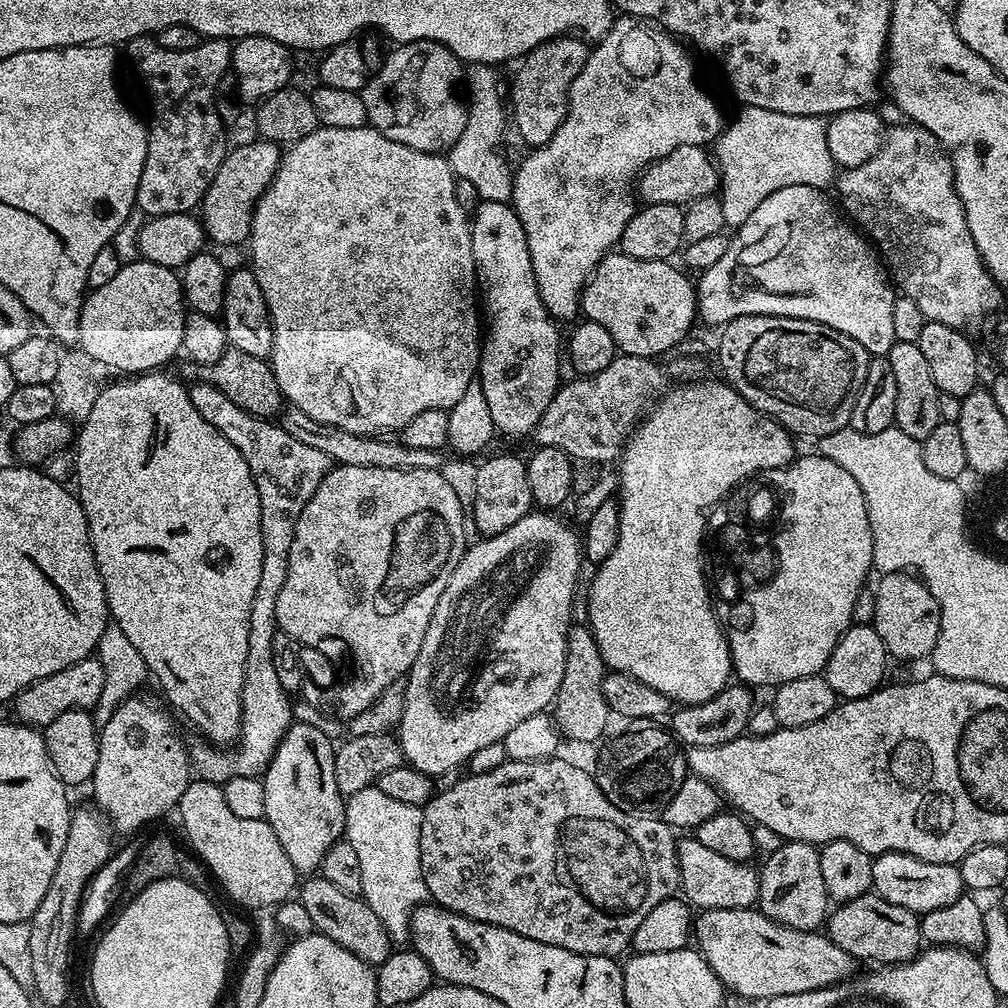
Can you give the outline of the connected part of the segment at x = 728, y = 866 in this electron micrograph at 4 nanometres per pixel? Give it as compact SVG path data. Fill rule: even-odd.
M695 838L681 839L676 846L680 867L679 891L693 909L734 910L753 907L760 899L760 874L751 863L722 858L715 850L702 846Z

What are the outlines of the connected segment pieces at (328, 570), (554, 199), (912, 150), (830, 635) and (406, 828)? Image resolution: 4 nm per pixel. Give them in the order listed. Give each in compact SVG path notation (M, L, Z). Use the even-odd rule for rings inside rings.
M345 464L329 468L318 490L314 490L314 498L306 502L306 510L302 510L302 518L298 518L298 526L294 526L294 542L290 546L290 570L286 570L286 582L278 594L276 626L279 631L294 638L297 644L305 649L316 648L319 644L324 644L320 648L321 654L332 656L335 652L340 652L345 648L352 660L345 662L340 677L333 684L326 685L325 688L320 684L305 683L302 689L305 701L313 704L325 715L334 716L344 722L356 716L360 711L366 710L380 693L395 685L401 678L407 677L409 670L412 669L414 658L418 658L418 650L422 650L422 638L426 638L430 618L434 618L434 606L438 606L438 598L442 598L442 590L446 590L450 582L450 574L454 574L458 562L464 557L465 521L466 511L458 502L453 487L446 482L440 470L382 470L378 466L346 466Z
M636 18L617 19L610 31L589 51L586 66L582 66L578 78L574 78L568 91L568 113L562 126L558 126L558 130L554 130L554 138L550 138L550 142L546 142L540 148L532 148L529 151L529 156L521 162L520 169L518 167L515 169L510 203L522 222L522 230L526 230L526 246L530 246L530 262L534 266L538 294L542 298L544 308L548 311L549 316L557 322L572 319L575 321L581 315L580 294L589 278L592 277L592 270L600 265L604 256L619 245L622 230L626 230L626 222L630 222L630 218L638 207L633 181L648 165L662 159L666 154L670 154L670 150L678 150L678 146L711 145L726 127L725 117L720 117L719 106L712 101L711 94L700 85L700 80L696 77L696 68L692 65L687 51L689 52L689 49L677 37L651 23L641 22Z
M911 122L903 123L897 128L889 127L883 133L880 149L868 161L860 166L845 168L839 173L839 203L842 208L844 203L843 211L847 219L874 245L895 287L903 295L918 302L918 310L922 310L925 321L933 320L942 322L942 326L968 330L971 324L998 311L1006 292L980 261L978 248L970 238L966 214L956 193L951 156L930 130Z
M811 454L793 459L788 464L788 472L783 472L781 468L776 468L776 484L780 484L780 492L784 492L784 532L780 532L780 560L784 560L784 568L780 568L780 576L776 576L776 584L772 588L764 588L760 596L756 596L756 604L752 604L752 612L740 612L740 616L732 616L732 620L720 620L720 626L724 629L724 637L728 639L728 649L732 655L732 670L737 681L743 682L749 686L756 684L772 684L779 686L790 682L794 678L806 678L807 676L821 675L830 658L834 654L834 646L842 638L842 634L851 628L852 615L854 614L854 602L858 594L865 591L866 584L864 579L867 578L868 572L873 571L872 566L872 527L870 518L866 510L866 498L862 498L862 490L838 462L819 454Z
M370 787L358 790L344 802L344 836L358 854L358 870L362 870L360 896L382 918L388 936L394 942L407 941L410 936L412 912L429 899L422 878L420 839L422 838L423 807L402 802Z

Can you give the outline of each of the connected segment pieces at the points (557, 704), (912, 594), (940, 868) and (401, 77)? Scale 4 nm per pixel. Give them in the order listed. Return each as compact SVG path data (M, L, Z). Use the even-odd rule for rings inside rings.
M573 626L568 630L566 642L566 670L562 674L562 686L554 701L554 724L561 733L580 744L592 744L608 728L610 709L602 694L602 682L606 665L600 656L598 642L587 626Z
M907 571L885 572L874 585L876 605L872 624L882 638L889 657L920 660L931 657L940 633L940 607L923 580Z
M887 852L873 859L871 891L886 898L886 902L894 902L894 906L902 906L911 912L923 914L938 910L942 906L950 906L950 902L965 895L966 889L960 869L955 864L922 862L910 854Z
M415 40L397 49L397 52L389 56L387 53L383 57L380 71L362 90L368 124L386 134L386 138L402 142L402 146L423 152L443 153L454 142L458 142L468 117L466 100L462 95L462 61L449 48L433 40Z

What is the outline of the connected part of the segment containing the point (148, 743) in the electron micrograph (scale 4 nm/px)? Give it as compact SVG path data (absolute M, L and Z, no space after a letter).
M133 694L121 702L118 710L110 717L110 722L99 729L100 745L98 746L98 766L94 766L94 774L90 781L95 807L105 813L111 827L117 833L136 832L143 824L164 816L180 803L186 786L193 779L192 761L189 749L184 748L184 740L176 733L175 726L168 716L140 694Z

